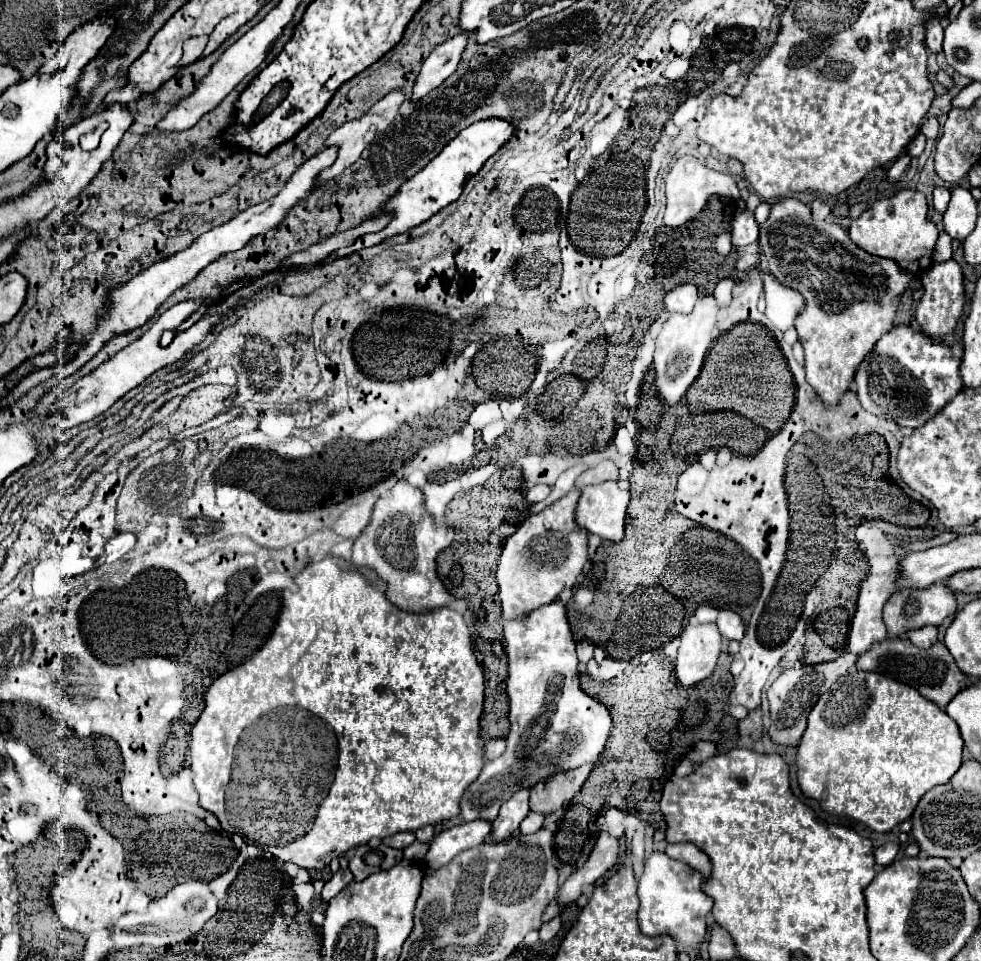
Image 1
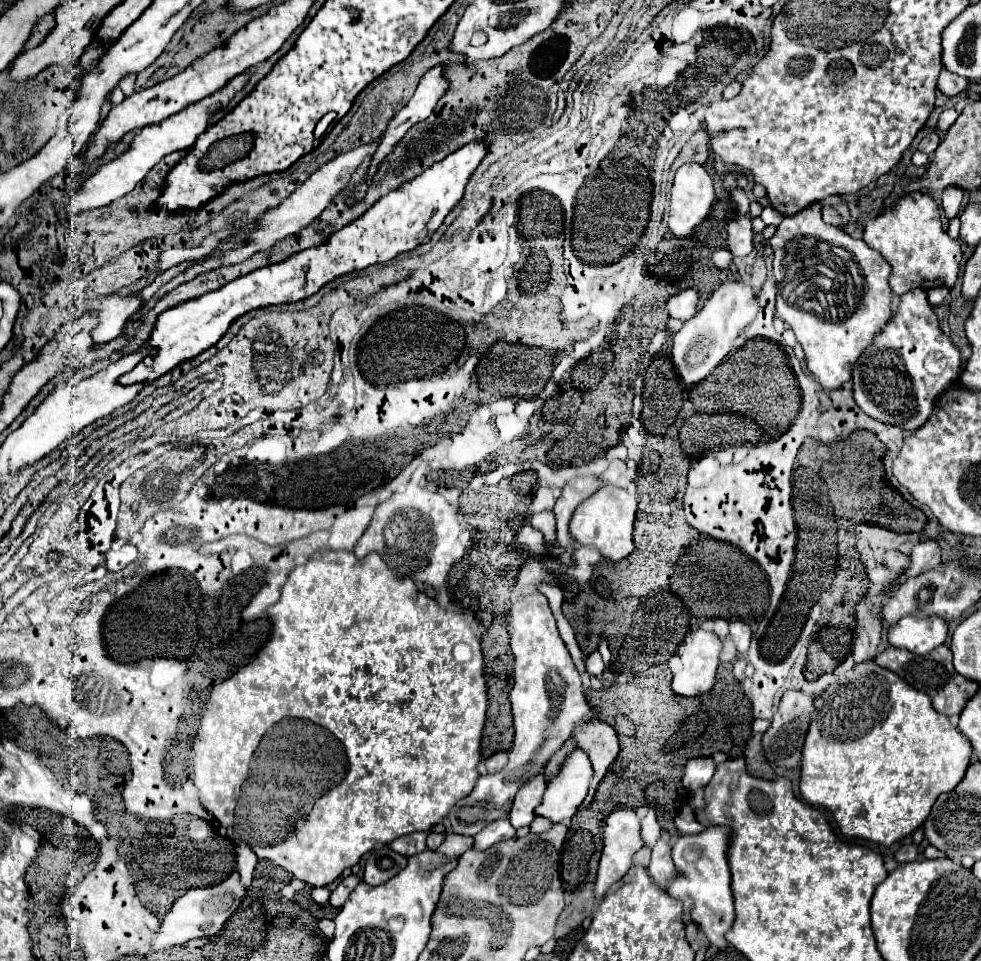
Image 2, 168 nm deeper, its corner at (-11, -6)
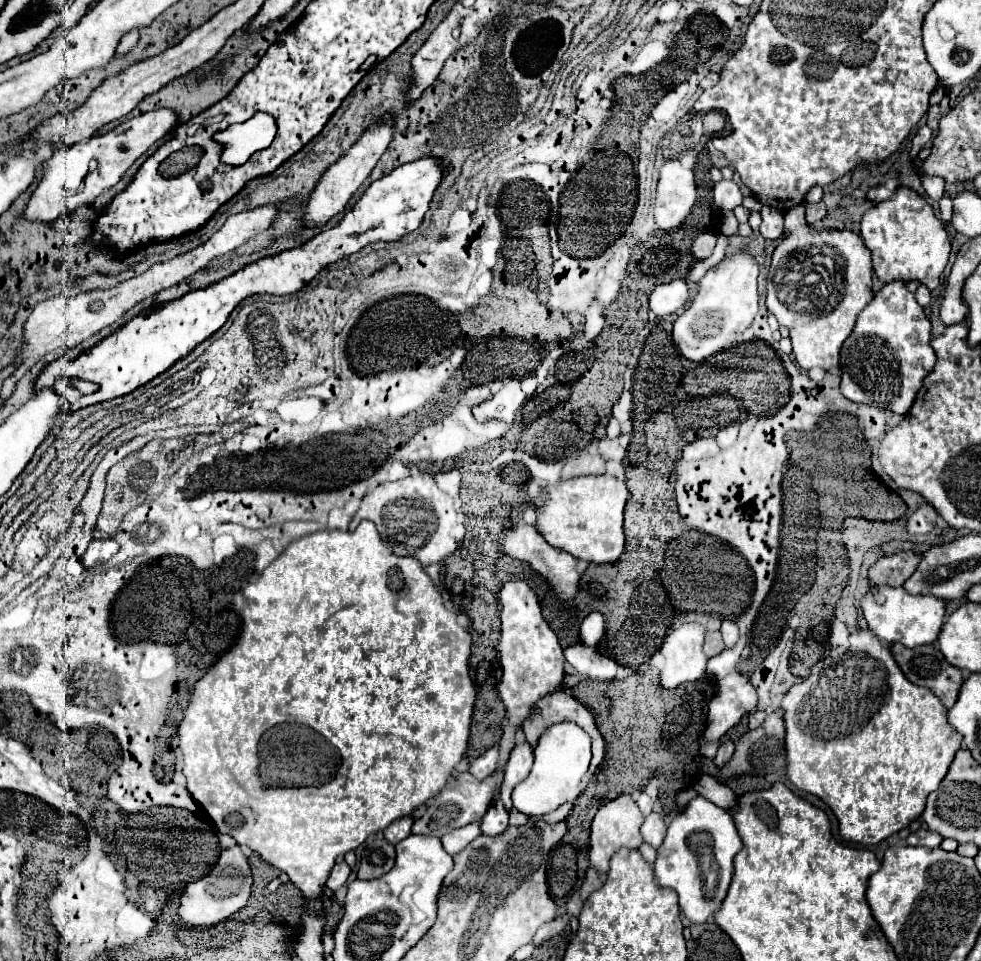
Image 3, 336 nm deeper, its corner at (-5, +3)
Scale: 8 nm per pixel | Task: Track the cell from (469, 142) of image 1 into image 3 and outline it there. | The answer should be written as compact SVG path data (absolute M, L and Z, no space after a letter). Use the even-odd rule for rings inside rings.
M438 156L420 158L420 160L414 160L410 164L396 168L388 176L372 182L370 188L362 194L362 198L354 204L354 208L332 230L324 230L316 234L312 240L308 240L306 244L296 246L292 250L284 250L274 256L264 256L258 262L244 266L236 274L230 274L210 284L208 288L192 290L184 294L182 298L176 298L162 306L142 310L134 320L130 320L120 330L116 330L114 334L98 342L92 350L84 352L74 362L56 360L50 366L46 366L46 370L36 380L36 388L56 386L56 390L64 396L72 412L78 408L96 404L96 402L112 400L128 392L134 392L138 386L150 382L152 378L168 370L176 360L188 356L200 342L204 342L208 336L220 330L224 322L228 320L230 312L248 296L294 294L302 290L328 264L338 262L340 258L352 256L368 244L396 242L404 238L406 234L414 232L422 224L424 214L430 208L432 194L440 186L444 172L446 172L446 166L442 158ZM74 376L100 384L98 392L90 396L82 396L80 392L76 392L70 386L70 382L64 380L64 378L74 378Z

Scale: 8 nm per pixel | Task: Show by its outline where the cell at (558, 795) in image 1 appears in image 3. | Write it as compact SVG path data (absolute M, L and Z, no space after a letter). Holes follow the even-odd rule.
M560 692L560 694L550 694L550 696L542 698L538 702L538 710L524 722L522 730L524 730L528 744L534 748L540 734L546 732L548 726L554 726L554 724L560 724L566 720L576 722L590 734L592 746L594 746L594 762L590 764L590 774L594 774L606 756L606 742L594 722L592 712L586 706L582 706L572 694Z

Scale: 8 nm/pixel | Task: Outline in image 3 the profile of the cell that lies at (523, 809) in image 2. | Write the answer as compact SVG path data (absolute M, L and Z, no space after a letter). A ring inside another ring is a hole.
M528 742L524 744L516 744L514 752L510 752L510 760L506 766L506 776L504 776L504 784L502 784L502 802L506 806L506 810L512 810L512 788L526 780L526 774L530 774L530 766L534 764L534 754Z

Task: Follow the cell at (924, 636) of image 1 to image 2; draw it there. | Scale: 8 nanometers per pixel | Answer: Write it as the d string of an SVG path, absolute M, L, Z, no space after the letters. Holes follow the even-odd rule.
M906 615L898 623L888 627L888 643L892 647L904 647L910 653L926 655L934 647L942 645L948 635L948 625L942 617L914 617Z

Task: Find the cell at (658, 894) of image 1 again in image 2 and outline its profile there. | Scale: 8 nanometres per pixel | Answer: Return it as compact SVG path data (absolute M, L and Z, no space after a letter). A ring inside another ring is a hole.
M660 837L660 839L656 841L656 845L652 847L652 859L650 859L648 871L650 871L652 879L654 879L658 885L666 885L670 879L676 877L672 853L670 853L670 843L666 843L662 837Z

